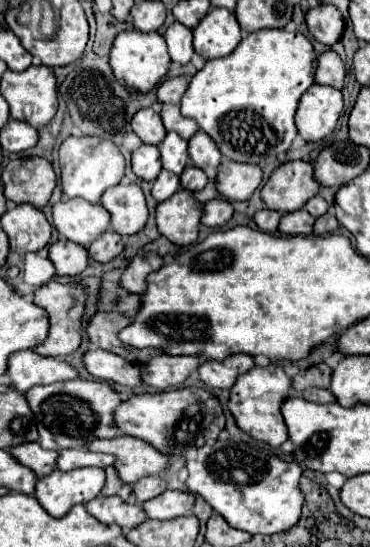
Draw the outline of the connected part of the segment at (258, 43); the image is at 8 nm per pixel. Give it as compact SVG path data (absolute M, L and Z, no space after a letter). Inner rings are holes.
M254 31L248 37L244 37L228 57L206 61L204 69L200 69L194 75L188 91L182 97L182 115L196 119L200 129L216 141L224 157L236 159L240 163L262 163L262 159L266 159L268 155L286 153L294 137L298 135L294 125L294 113L298 109L302 93L314 83L314 69L314 47L300 31Z

